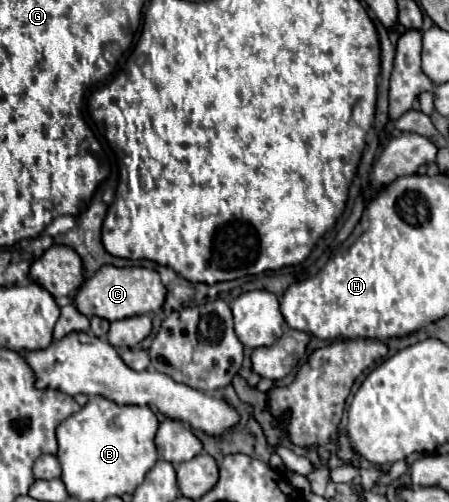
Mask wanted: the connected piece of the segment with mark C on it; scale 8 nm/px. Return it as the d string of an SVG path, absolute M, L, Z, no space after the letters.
M104 265L100 267L76 293L74 303L78 311L86 317L104 317L108 321L118 321L134 315L144 315L144 313L154 313L164 305L166 299L166 287L160 281L158 271L146 269L146 267L114 267L114 265Z

